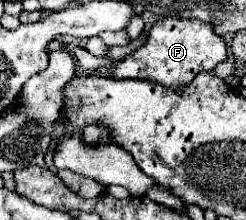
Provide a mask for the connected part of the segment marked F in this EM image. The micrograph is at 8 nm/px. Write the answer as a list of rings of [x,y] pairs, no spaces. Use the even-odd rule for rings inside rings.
[[[167,17],[157,21],[151,31],[147,43],[121,59],[111,71],[109,77],[113,79],[147,79],[159,83],[163,87],[179,89],[189,85],[193,77],[201,71],[213,71],[213,67],[227,59],[227,47],[223,37],[215,35],[213,27],[195,19],[175,19]]]

